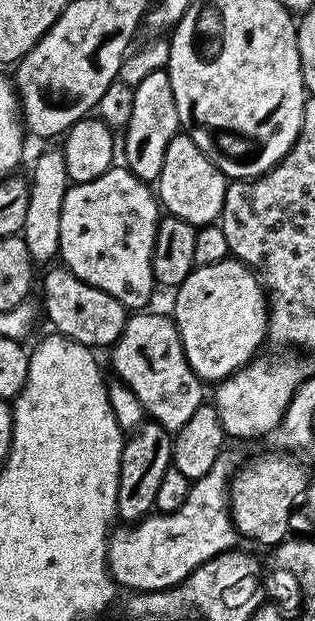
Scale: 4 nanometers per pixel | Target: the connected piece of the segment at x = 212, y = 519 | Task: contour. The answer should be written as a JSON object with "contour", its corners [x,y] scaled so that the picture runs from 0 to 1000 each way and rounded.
{"contour":[[[711,721],[670,758],[610,775],[575,818],[543,828],[483,824],[441,841],[368,845],[340,868],[340,918],[368,945],[394,944],[403,953],[530,950],[587,936],[651,902],[737,884],[752,855],[733,842],[727,773],[749,755],[752,742],[730,723]]]}

